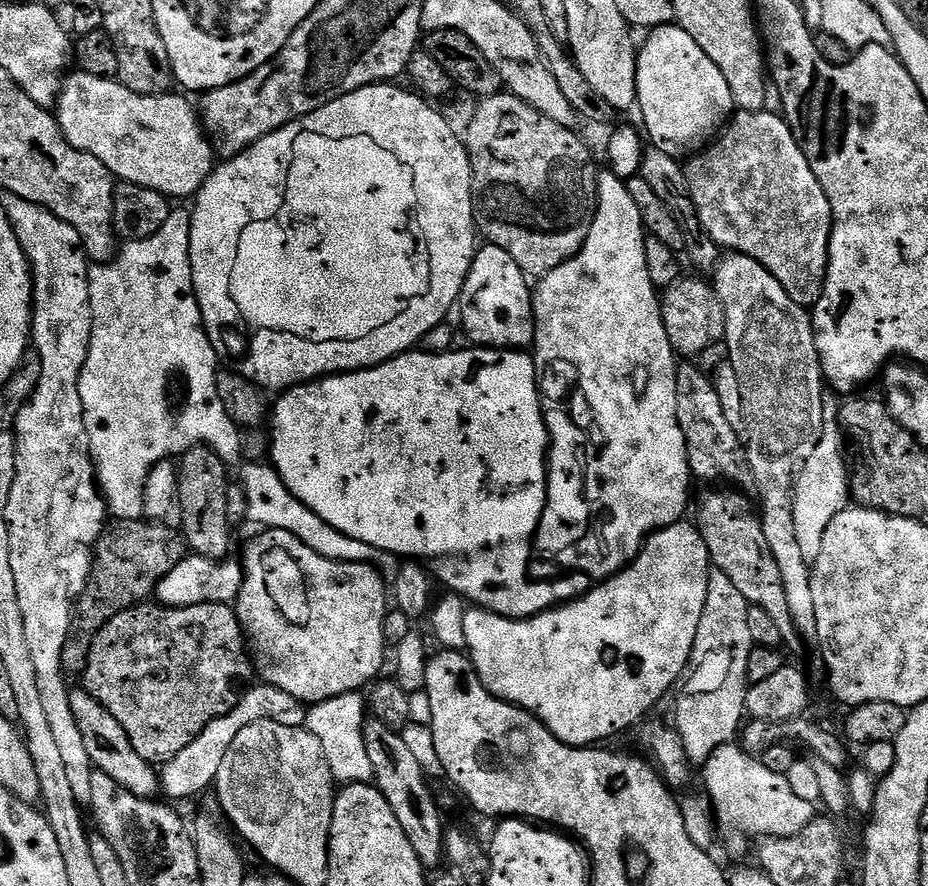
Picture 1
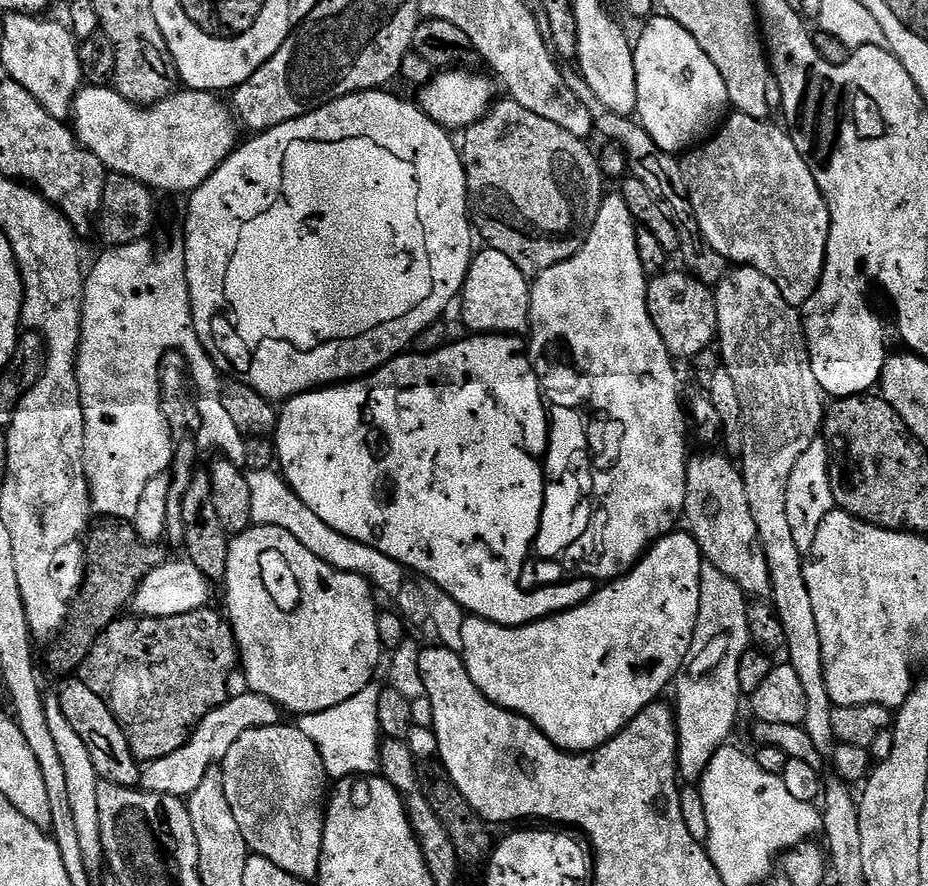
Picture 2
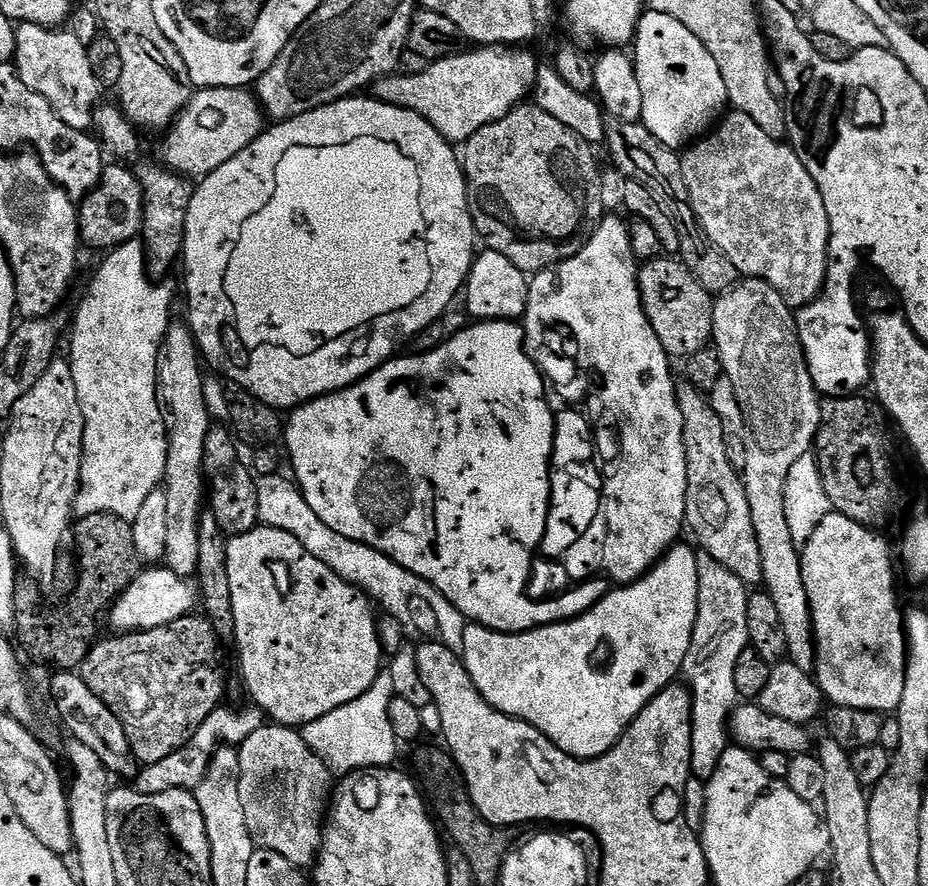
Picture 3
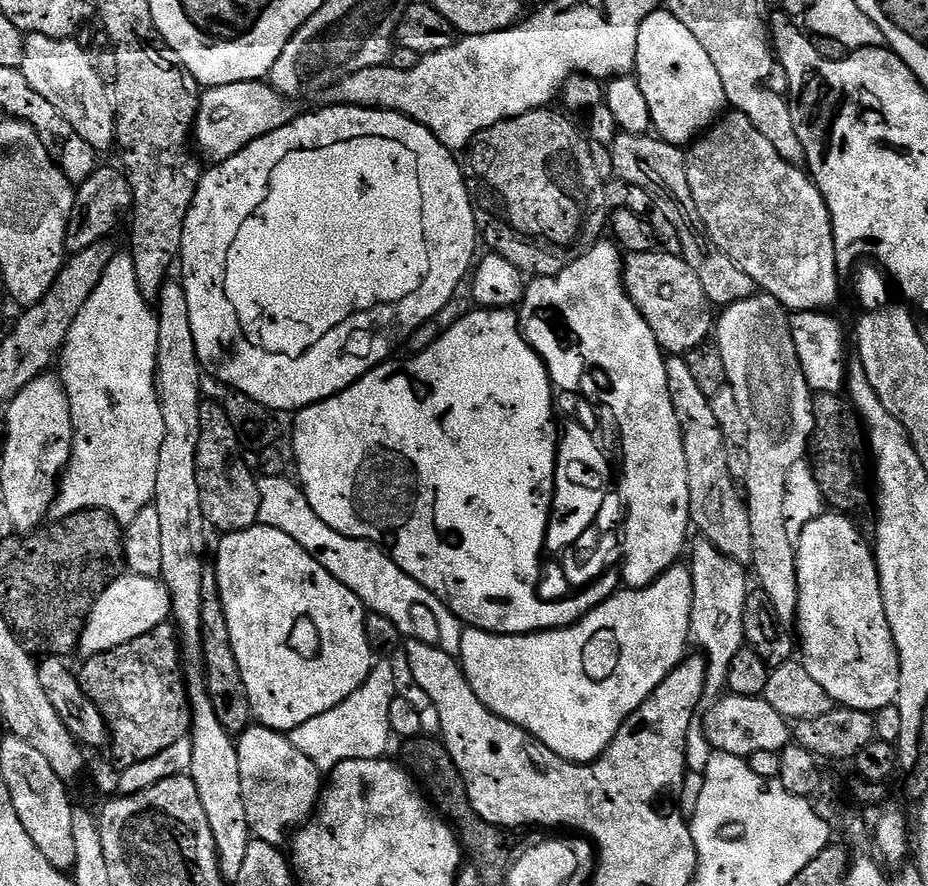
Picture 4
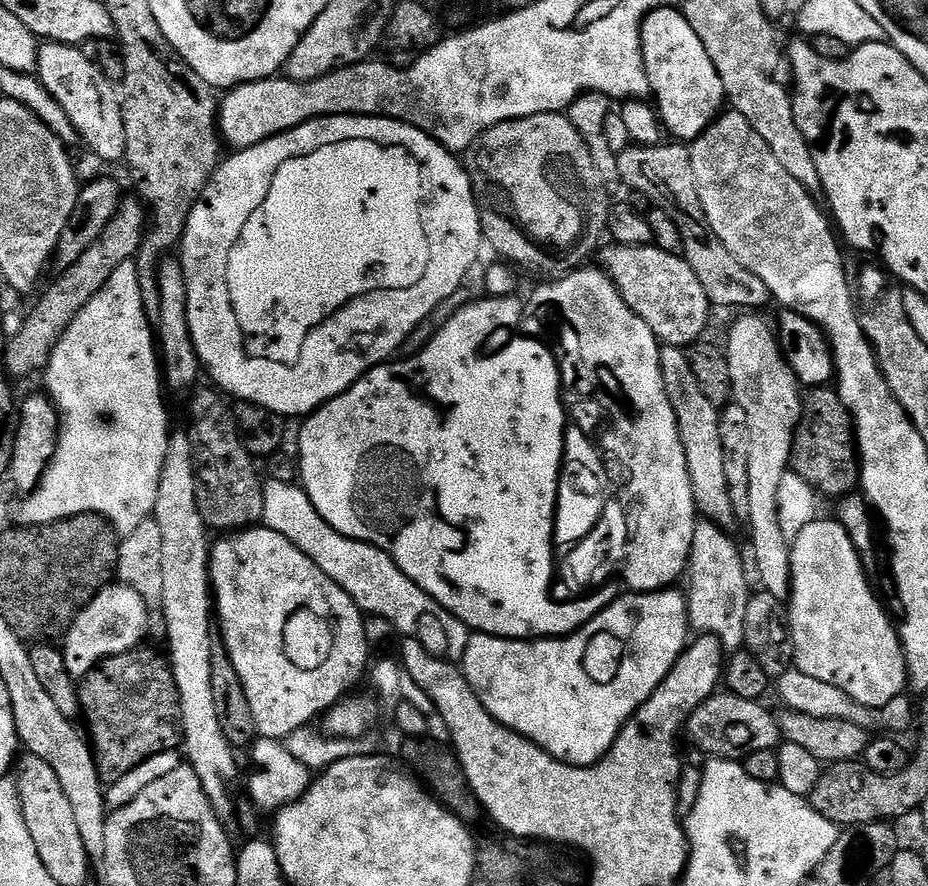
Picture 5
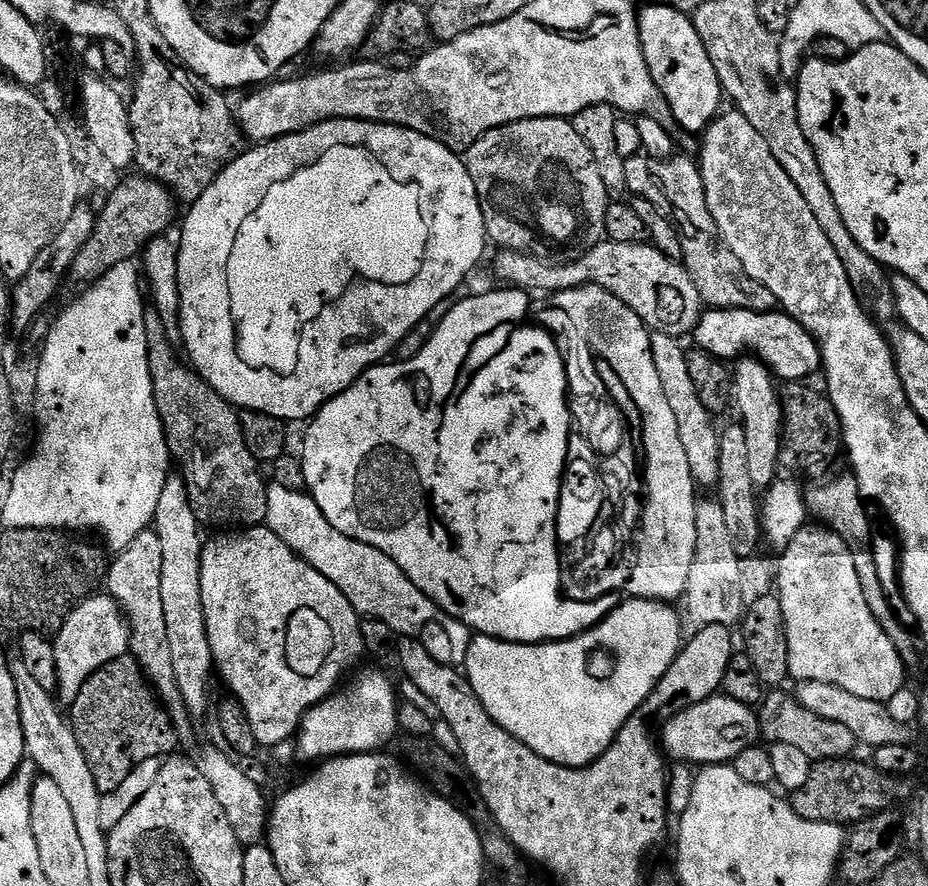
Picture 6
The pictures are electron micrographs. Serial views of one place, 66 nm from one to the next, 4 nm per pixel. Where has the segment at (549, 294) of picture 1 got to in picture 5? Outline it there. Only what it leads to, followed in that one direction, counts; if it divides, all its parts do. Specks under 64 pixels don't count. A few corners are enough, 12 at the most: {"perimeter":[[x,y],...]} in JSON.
{"perimeter":[[599,267],[540,284],[523,335],[590,401],[595,448],[636,436],[622,577],[685,575],[698,521],[661,341]]}

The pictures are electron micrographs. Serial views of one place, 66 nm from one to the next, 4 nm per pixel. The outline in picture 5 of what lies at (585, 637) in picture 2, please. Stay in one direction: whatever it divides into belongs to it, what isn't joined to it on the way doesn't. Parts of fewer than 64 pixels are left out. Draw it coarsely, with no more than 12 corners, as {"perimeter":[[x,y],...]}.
{"perimeter":[[683,591],[469,635],[488,713],[589,768],[689,643]]}

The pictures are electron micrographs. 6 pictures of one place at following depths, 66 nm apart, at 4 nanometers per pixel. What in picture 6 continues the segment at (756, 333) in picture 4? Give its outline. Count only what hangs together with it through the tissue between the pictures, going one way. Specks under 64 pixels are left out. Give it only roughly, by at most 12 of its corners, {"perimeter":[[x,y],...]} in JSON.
{"perimeter":[[744,358],[734,408],[746,430],[750,482],[778,476],[784,407],[777,381]]}

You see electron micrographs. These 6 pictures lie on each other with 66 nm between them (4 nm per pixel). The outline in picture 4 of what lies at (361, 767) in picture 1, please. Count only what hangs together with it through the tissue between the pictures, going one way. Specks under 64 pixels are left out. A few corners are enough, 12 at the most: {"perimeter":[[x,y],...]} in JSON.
{"perimeter":[[392,662],[289,740],[330,774],[383,759],[392,742]]}

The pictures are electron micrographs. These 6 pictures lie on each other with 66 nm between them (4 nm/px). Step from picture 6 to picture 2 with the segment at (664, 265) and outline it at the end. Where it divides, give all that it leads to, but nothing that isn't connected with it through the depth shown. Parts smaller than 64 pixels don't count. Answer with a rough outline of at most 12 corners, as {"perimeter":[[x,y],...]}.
{"perimeter":[[687,271],[648,282],[648,312],[674,358],[717,339],[713,289]]}

